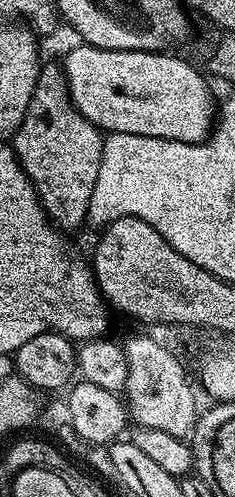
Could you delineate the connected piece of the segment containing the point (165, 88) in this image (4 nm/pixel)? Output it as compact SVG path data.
M76 46L65 55L65 81L69 84L69 96L75 109L79 109L79 113L83 113L91 125L103 133L131 133L139 137L159 137L184 143L202 143L209 137L215 125L215 103L213 107L213 95L209 92L210 80L204 74L201 76L187 60L180 59L174 53Z

